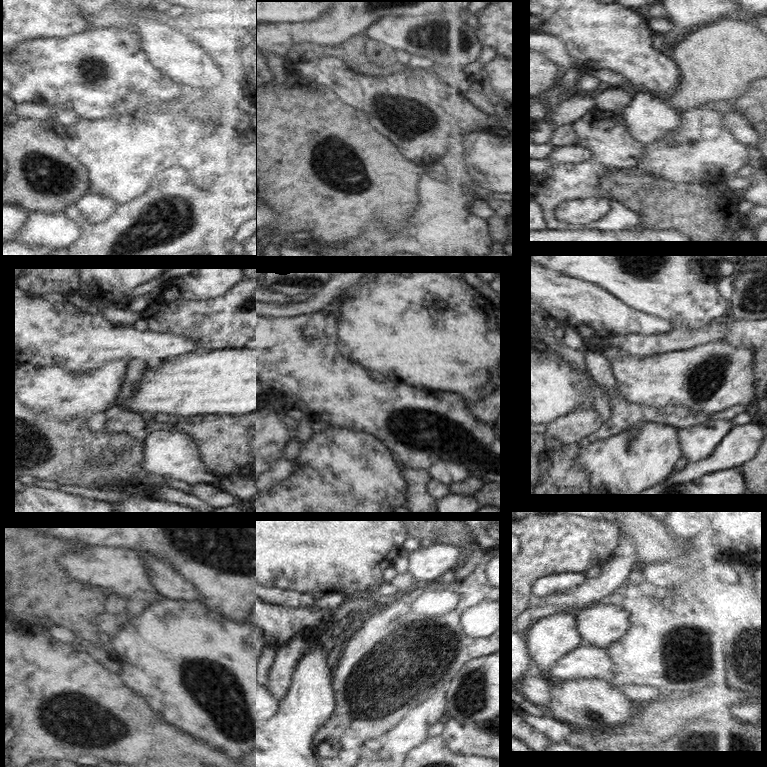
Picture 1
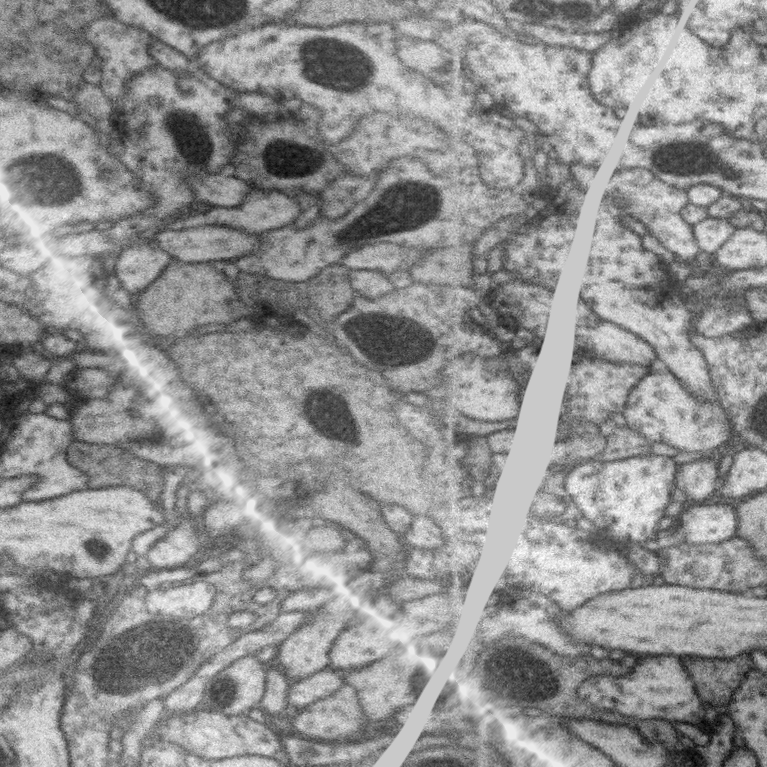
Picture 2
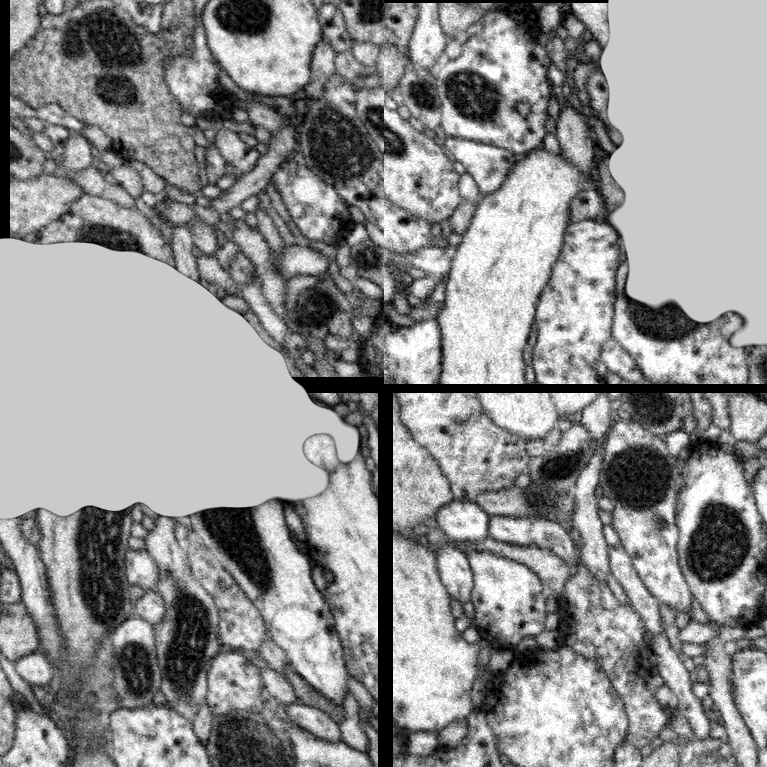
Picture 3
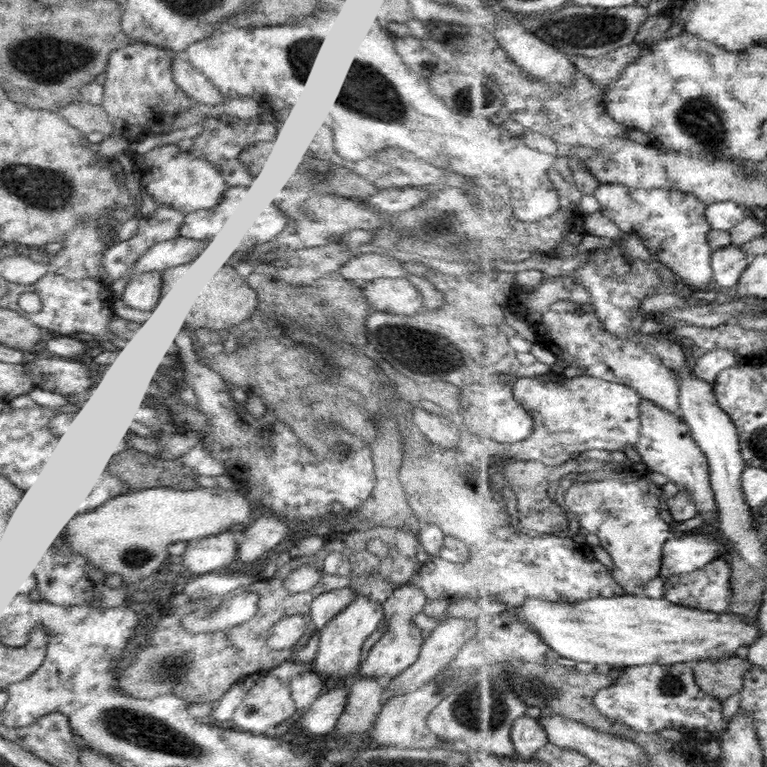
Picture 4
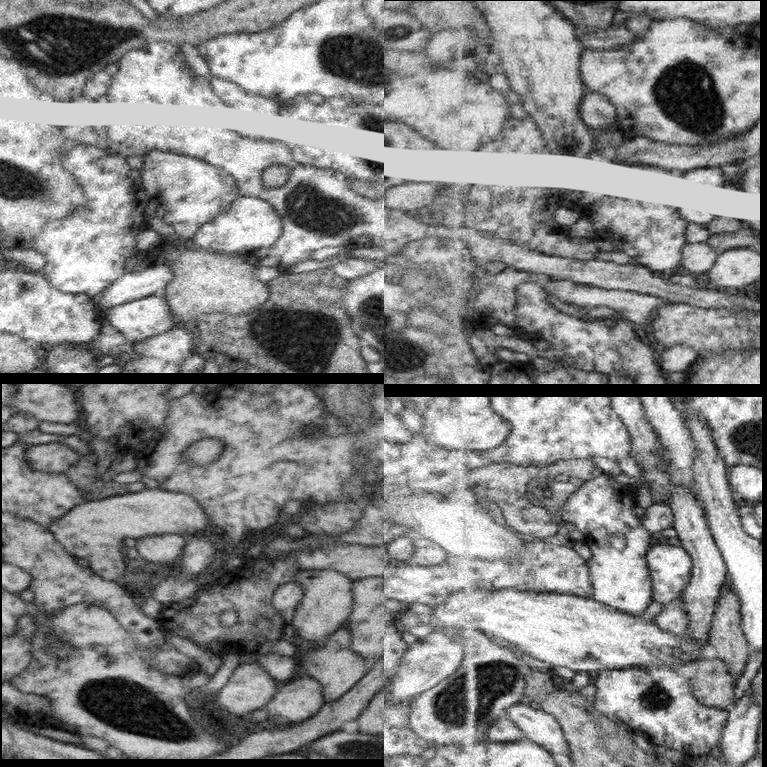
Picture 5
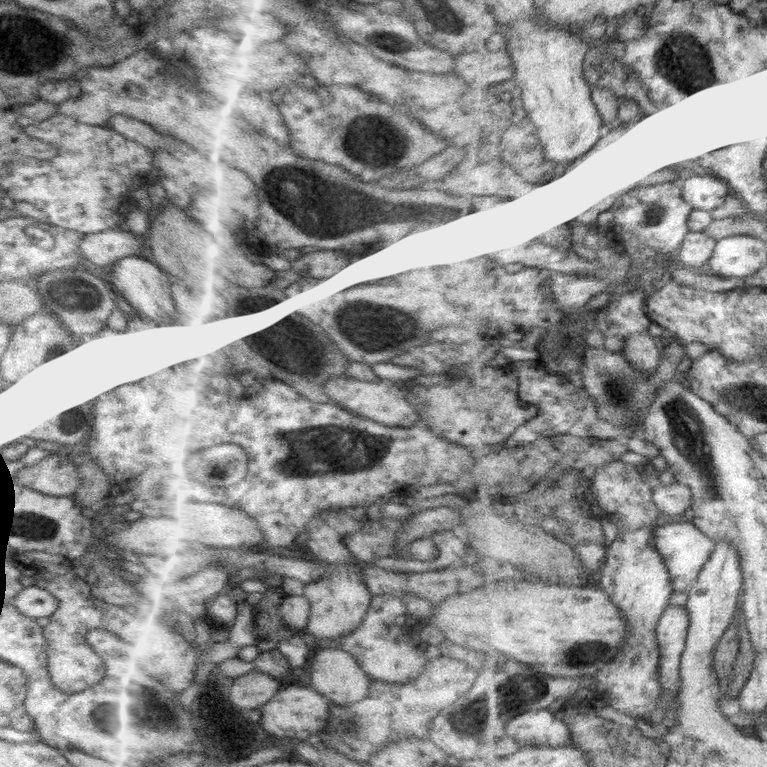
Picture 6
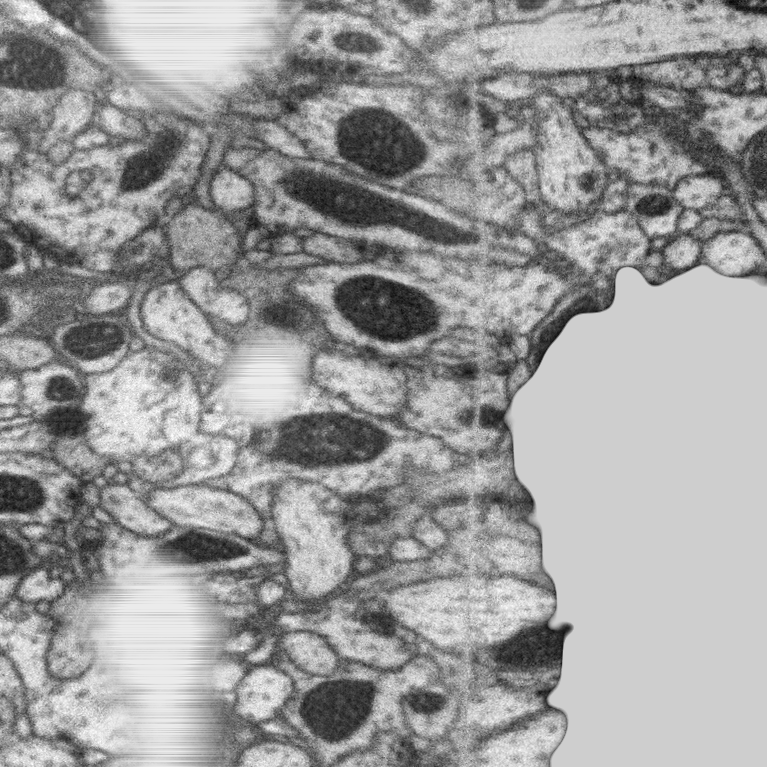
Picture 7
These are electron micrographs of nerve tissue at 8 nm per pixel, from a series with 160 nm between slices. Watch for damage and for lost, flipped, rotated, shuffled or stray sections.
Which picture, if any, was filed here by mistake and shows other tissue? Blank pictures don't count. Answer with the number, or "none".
3

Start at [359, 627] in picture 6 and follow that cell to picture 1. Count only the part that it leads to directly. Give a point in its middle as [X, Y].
[599, 626]

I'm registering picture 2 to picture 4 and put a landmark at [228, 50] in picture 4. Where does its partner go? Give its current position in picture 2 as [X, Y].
[230, 47]

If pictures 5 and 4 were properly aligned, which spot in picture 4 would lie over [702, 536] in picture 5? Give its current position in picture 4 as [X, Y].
[714, 530]

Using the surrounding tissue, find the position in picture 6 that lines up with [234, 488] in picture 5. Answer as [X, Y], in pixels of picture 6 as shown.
[254, 502]

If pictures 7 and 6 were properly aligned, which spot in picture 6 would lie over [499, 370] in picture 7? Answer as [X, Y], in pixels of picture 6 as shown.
[495, 370]

